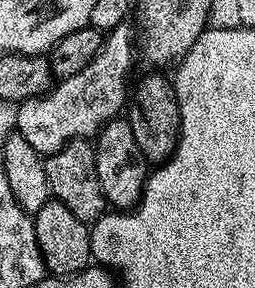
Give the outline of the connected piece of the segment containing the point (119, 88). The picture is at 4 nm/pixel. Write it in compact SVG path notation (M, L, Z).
M129 22L121 23L116 29L112 29L103 38L100 53L80 69L80 73L72 73L72 77L55 82L45 95L32 99L25 99L16 107L16 131L17 134L32 145L39 155L45 157L59 151L65 143L71 143L74 139L90 139L97 136L103 125L110 119L119 118L123 114L128 103L128 87L126 91L126 78L130 75L130 66L136 59L136 31Z

